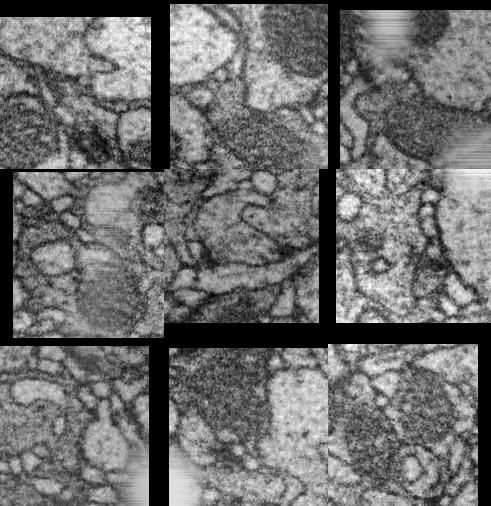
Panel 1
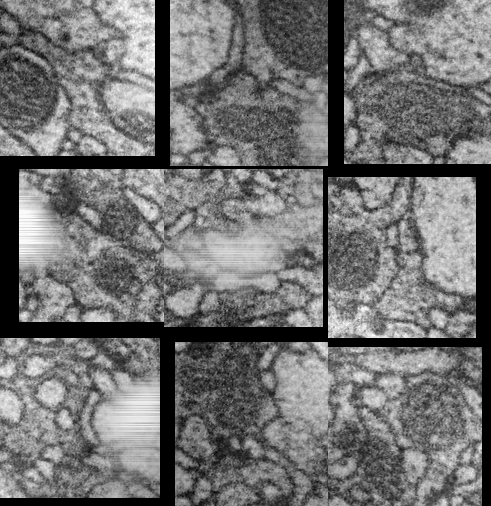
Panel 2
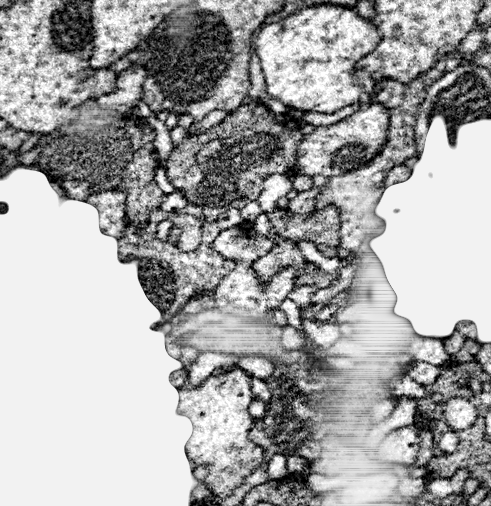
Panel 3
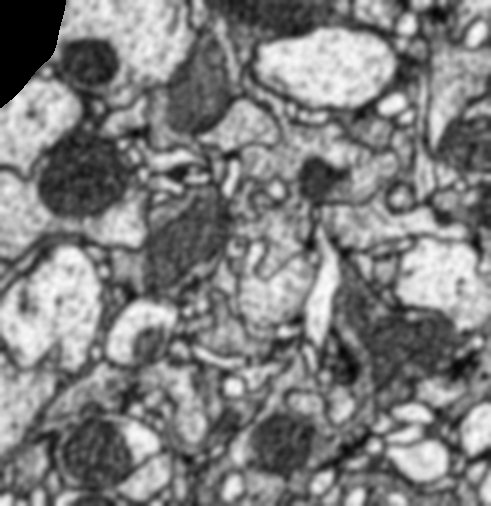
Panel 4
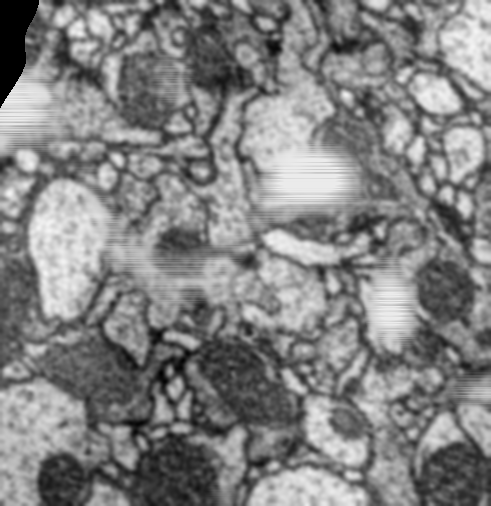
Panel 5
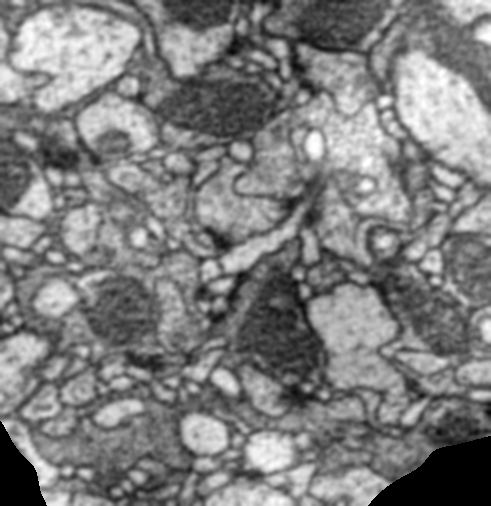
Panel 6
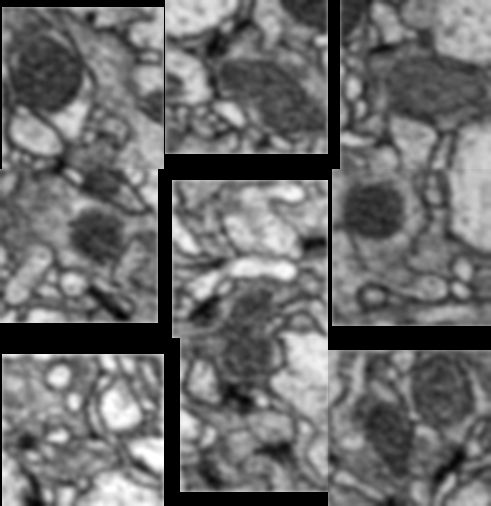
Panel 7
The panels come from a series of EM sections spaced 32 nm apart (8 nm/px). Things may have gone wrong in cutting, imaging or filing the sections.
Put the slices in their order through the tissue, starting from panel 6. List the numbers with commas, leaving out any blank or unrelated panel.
6, 1, 4, 5, 7, 2, 3

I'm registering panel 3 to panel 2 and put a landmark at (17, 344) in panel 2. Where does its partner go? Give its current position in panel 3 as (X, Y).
(489, 362)

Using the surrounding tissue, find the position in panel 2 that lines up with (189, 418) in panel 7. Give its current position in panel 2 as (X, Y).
(184, 474)

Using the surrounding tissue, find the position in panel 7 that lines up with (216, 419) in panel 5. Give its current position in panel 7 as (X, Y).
(293, 56)

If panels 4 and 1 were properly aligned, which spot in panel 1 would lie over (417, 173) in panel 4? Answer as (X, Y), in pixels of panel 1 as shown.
(380, 355)

